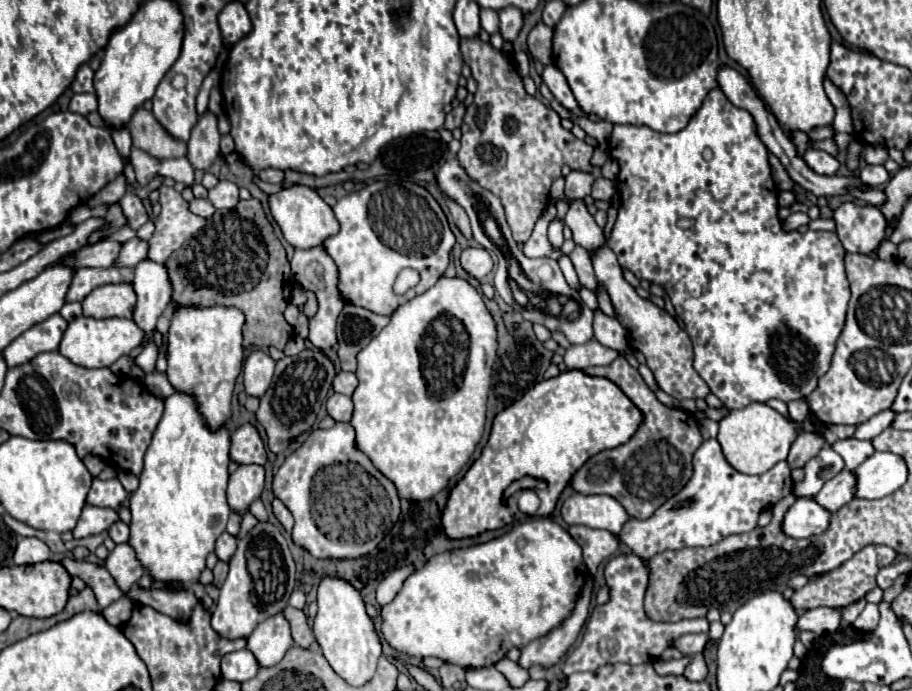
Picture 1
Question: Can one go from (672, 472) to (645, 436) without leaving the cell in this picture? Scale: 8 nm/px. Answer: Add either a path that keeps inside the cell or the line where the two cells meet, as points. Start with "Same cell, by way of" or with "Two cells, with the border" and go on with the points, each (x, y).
Same cell, by way of (658, 456)

